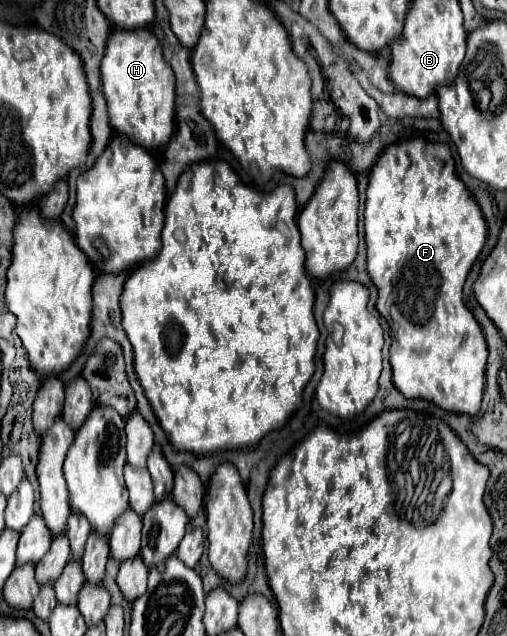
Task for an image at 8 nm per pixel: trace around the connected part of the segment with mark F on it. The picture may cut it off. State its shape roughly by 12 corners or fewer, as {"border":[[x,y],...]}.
{"border":[[447,144],[369,174],[367,272],[405,398],[477,414],[487,222]]}

